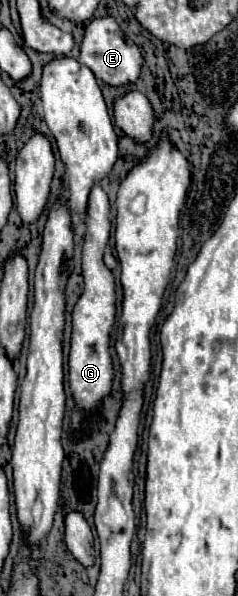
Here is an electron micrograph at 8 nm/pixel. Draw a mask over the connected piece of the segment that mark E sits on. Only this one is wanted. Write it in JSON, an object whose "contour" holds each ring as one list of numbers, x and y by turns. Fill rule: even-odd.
{"contour":[[110,16,106,18,94,18,84,34,82,46,80,46,80,58,78,58,84,66,88,66,104,84,110,86,128,86,134,84,140,76,140,68,142,68,142,56,138,46,130,40,126,40,122,28,118,26,118,22]]}

